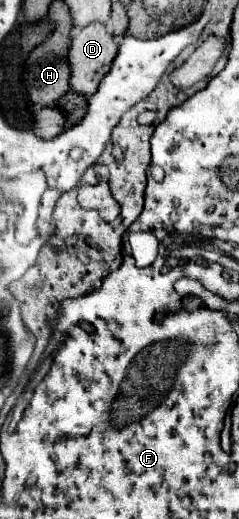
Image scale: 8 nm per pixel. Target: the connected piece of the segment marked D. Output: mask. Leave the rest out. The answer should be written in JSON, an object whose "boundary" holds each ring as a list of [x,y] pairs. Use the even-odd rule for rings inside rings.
{"boundary":[[[88,24],[82,28],[72,38],[72,48],[68,54],[72,66],[72,90],[84,96],[92,96],[100,80],[108,74],[116,52],[118,42],[112,34],[108,34],[104,24]]]}

